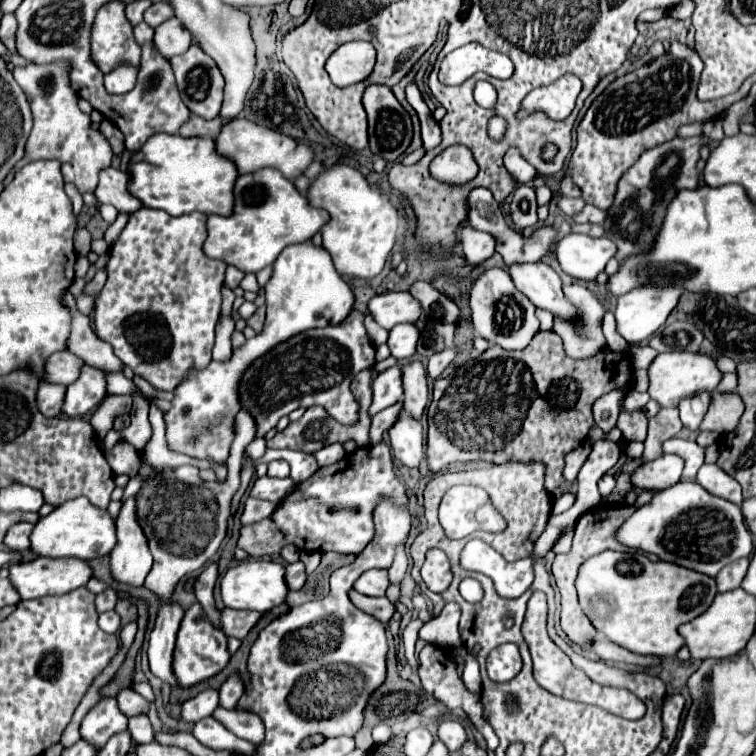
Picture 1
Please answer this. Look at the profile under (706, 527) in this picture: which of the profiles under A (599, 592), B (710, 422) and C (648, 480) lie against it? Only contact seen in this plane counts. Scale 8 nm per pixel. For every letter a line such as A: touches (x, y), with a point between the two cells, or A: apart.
A: touches (687, 567)
B: apart
C: touches (669, 486)

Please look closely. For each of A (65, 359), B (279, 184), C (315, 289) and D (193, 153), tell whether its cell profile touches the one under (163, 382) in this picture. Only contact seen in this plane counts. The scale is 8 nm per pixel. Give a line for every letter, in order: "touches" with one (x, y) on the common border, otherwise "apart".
A: apart
B: touches (205, 242)
C: touches (188, 371)
D: touches (178, 215)

